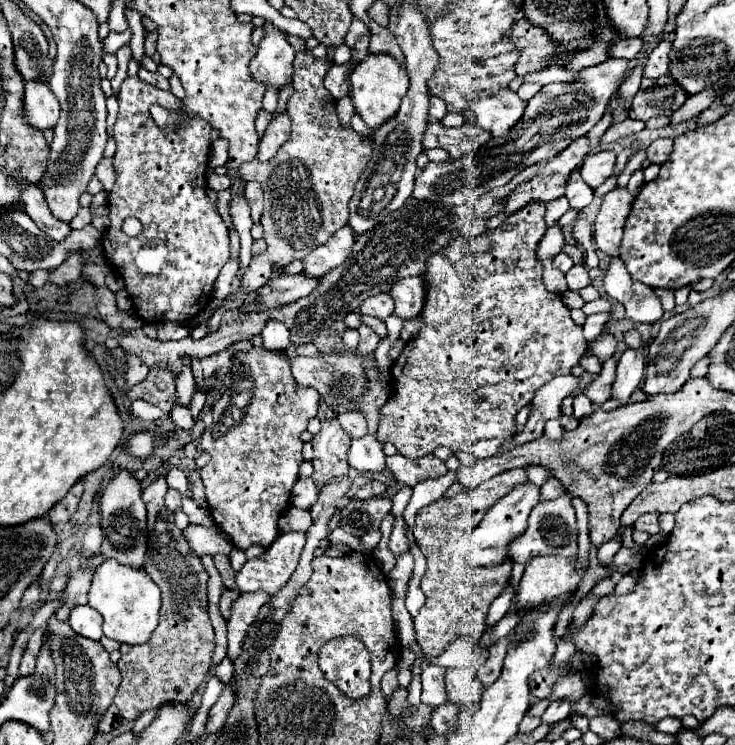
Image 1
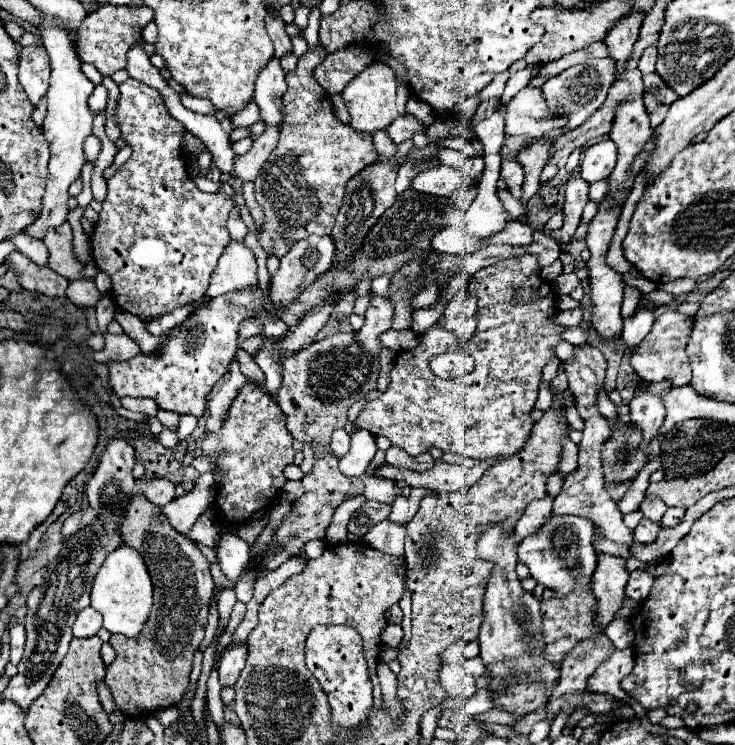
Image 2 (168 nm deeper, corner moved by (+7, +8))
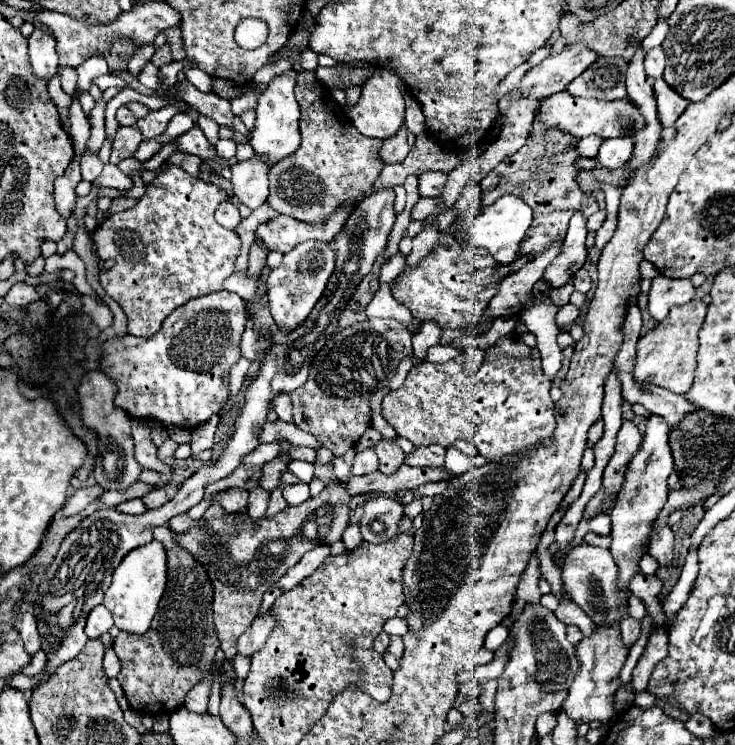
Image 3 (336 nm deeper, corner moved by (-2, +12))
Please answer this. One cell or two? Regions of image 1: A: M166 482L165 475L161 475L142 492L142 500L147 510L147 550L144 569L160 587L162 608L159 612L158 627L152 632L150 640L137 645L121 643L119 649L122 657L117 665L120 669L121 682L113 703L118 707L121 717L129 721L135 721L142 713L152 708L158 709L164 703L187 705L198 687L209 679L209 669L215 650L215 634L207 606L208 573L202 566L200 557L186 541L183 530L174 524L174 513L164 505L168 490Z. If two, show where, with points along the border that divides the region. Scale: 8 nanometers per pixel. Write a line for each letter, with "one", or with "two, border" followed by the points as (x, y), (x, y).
A: one

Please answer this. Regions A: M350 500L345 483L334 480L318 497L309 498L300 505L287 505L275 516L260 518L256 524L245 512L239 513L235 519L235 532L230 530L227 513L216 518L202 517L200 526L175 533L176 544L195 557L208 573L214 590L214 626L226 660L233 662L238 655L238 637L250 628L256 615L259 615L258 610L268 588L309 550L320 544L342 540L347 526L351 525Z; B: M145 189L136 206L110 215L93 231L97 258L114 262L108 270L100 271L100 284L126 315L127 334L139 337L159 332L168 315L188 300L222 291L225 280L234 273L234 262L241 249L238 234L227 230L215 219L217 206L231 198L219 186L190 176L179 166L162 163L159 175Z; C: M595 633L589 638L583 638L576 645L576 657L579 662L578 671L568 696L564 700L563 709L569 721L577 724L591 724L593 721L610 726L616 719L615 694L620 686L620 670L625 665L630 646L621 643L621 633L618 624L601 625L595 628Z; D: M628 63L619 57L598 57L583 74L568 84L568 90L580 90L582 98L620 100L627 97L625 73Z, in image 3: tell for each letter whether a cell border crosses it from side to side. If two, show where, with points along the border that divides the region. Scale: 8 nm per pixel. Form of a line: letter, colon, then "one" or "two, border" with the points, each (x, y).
A: one
B: one
C: one
D: one

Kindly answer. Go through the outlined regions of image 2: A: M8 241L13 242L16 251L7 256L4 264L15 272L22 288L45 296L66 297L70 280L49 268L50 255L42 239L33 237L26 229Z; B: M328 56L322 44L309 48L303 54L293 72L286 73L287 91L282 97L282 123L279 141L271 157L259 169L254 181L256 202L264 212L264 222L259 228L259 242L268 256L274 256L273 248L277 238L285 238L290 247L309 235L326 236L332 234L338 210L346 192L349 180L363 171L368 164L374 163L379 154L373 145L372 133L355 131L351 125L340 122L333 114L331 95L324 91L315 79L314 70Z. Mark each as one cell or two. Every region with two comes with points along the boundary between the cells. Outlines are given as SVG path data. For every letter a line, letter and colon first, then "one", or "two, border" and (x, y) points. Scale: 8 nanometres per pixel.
A: two, border (16, 251), (18, 250), (39, 265), (47, 265)
B: one

